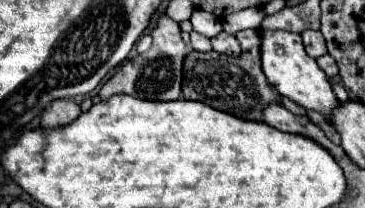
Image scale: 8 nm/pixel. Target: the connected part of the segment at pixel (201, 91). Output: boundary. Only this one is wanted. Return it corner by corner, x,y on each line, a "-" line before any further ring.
245,29
239,31
239,43
243,47
239,59
237,57
229,57
225,59
225,55
221,53
197,53
191,51
185,57
183,63
183,97
191,99
191,101
201,101
213,109
225,111
229,115
235,115
239,119
247,119
247,121
263,121
263,109
271,103
281,103
281,95
277,93
277,89
267,81
263,69
261,69
261,31
259,29

